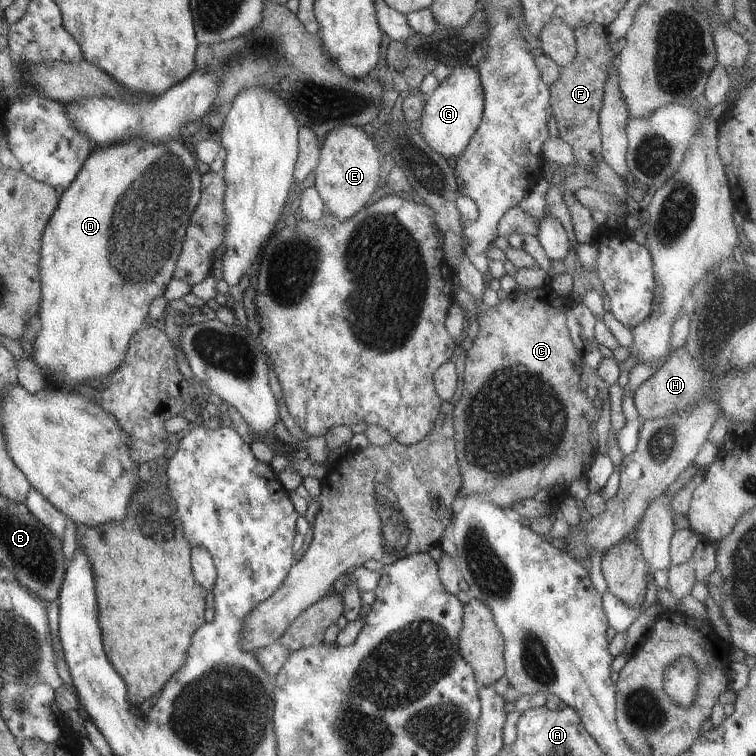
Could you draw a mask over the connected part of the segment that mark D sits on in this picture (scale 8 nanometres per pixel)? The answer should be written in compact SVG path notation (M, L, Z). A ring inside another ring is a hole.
M176 138L169 139L167 142L153 142L151 139L125 139L124 141L119 141L115 144L110 144L108 147L93 147L90 149L90 153L87 155L87 158L83 161L81 165L80 171L77 172L77 176L69 183L67 188L59 191L58 201L53 211L53 214L49 217L45 228L43 229L41 240L40 240L40 257L38 262L38 273L40 278L40 304L38 308L38 320L39 323L37 325L37 332L35 332L35 336L33 340L31 340L31 345L33 346L34 352L31 355L31 359L34 360L35 364L41 369L41 372L44 374L47 382L49 382L49 386L52 388L59 388L61 390L71 392L71 388L73 384L76 383L86 383L89 378L100 378L102 376L108 375L112 373L115 368L117 368L121 361L123 360L123 355L125 354L129 339L131 335L138 329L141 328L143 324L147 322L147 314L148 314L148 306L151 300L153 300L156 296L162 296L165 285L171 280L173 269L179 256L180 250L182 249L182 242L186 233L186 228L189 226L190 216L194 211L194 208L197 206L198 200L200 199L200 174L197 171L197 167L195 166L196 158L191 156L189 150L178 142Z

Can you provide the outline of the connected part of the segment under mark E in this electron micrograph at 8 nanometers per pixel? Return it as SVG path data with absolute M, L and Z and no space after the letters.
M339 126L324 136L321 140L320 157L314 168L313 184L327 213L342 221L353 216L366 204L371 192L379 185L380 156L374 138L368 138L361 127Z

